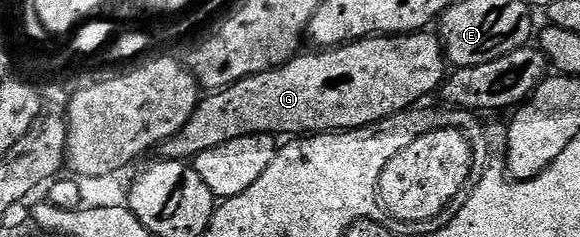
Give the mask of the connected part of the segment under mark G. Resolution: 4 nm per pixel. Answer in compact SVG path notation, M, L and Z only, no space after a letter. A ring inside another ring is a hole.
M426 30L406 35L356 39L353 43L319 49L314 53L316 55L296 54L281 67L250 75L237 81L232 87L224 87L221 91L200 98L193 117L185 121L185 125L172 139L165 140L161 145L162 158L191 161L195 156L205 153L205 149L217 149L217 145L225 145L229 141L237 141L237 137L250 135L310 137L316 133L352 131L358 127L368 127L370 123L379 123L399 111L422 104L426 95L431 95L434 91L436 94L442 88L445 78L445 52L442 42L438 34L428 33Z

